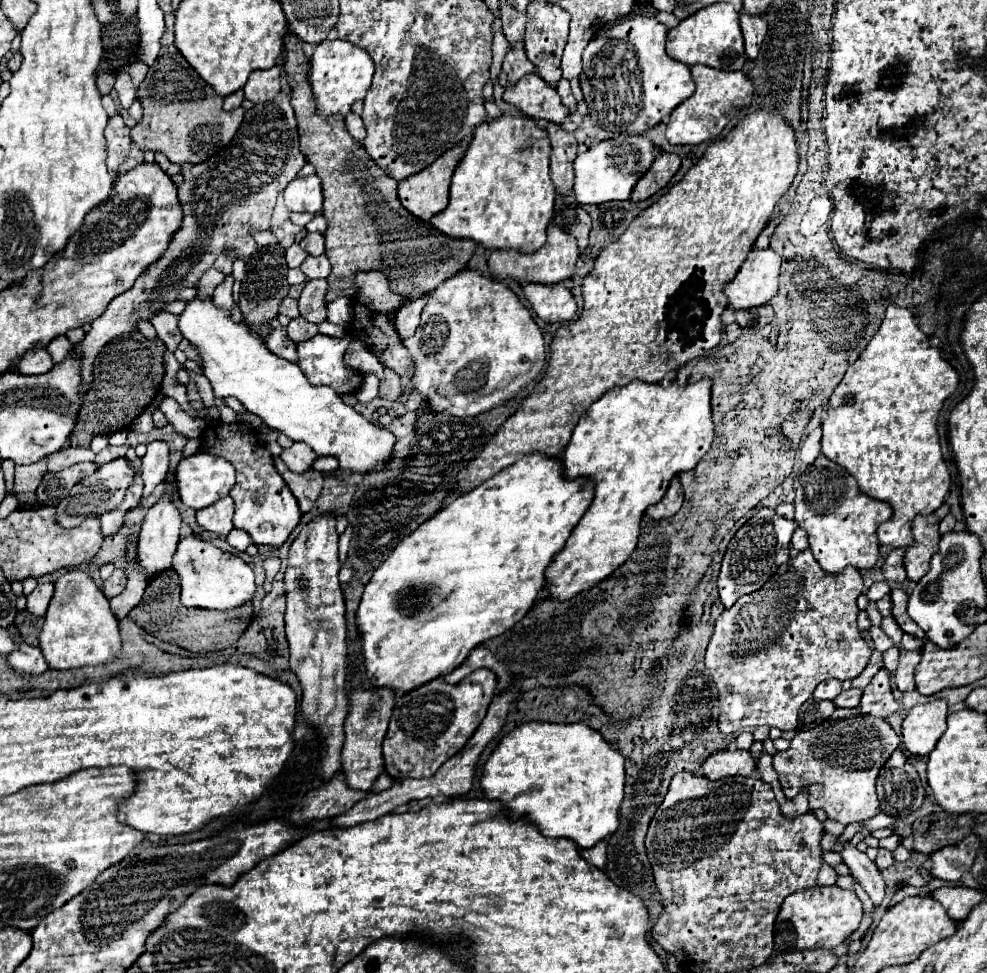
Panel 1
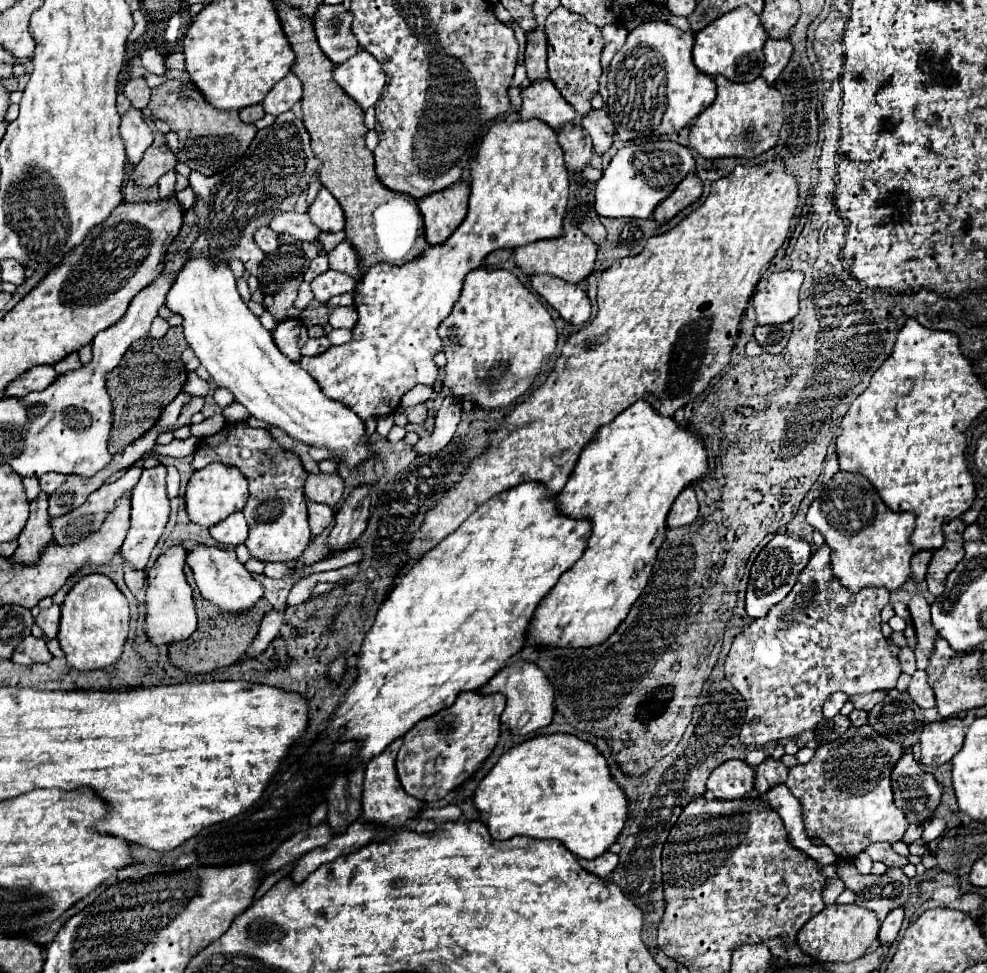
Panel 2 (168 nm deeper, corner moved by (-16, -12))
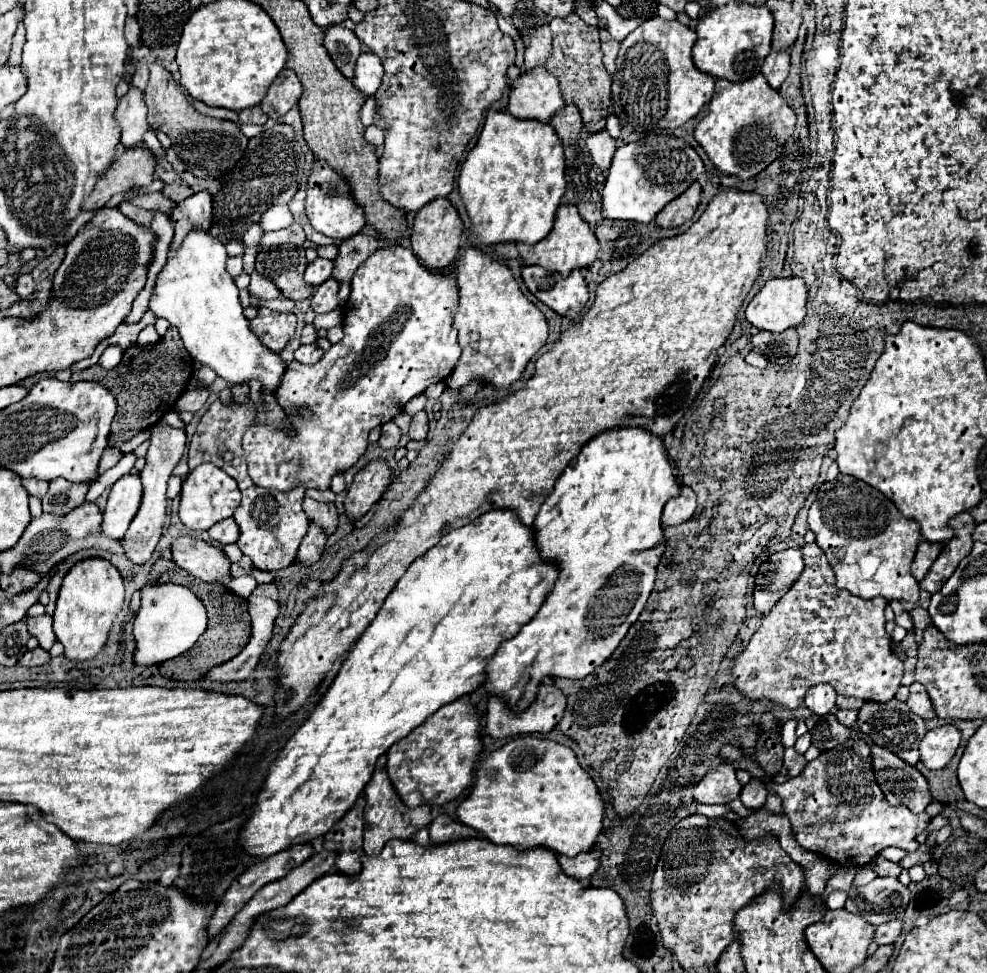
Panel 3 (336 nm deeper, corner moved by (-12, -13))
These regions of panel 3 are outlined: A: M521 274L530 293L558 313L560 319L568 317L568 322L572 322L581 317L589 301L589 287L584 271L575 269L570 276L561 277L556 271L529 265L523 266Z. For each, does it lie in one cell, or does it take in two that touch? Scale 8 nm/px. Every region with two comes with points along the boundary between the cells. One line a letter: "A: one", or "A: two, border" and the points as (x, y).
A: one

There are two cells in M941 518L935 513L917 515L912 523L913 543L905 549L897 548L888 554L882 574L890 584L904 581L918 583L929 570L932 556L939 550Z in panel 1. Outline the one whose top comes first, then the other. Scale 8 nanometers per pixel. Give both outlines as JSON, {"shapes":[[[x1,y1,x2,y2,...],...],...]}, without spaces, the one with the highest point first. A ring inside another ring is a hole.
{"shapes":[[[935,513,926,516,917,515,912,523,913,543,905,548,903,566,908,581,918,583,929,570,932,556,939,550,941,518]],[[897,548,888,554,884,565,882,566,882,574,886,578,885,581,890,584,900,584,908,581,906,571,903,566,905,549]]]}

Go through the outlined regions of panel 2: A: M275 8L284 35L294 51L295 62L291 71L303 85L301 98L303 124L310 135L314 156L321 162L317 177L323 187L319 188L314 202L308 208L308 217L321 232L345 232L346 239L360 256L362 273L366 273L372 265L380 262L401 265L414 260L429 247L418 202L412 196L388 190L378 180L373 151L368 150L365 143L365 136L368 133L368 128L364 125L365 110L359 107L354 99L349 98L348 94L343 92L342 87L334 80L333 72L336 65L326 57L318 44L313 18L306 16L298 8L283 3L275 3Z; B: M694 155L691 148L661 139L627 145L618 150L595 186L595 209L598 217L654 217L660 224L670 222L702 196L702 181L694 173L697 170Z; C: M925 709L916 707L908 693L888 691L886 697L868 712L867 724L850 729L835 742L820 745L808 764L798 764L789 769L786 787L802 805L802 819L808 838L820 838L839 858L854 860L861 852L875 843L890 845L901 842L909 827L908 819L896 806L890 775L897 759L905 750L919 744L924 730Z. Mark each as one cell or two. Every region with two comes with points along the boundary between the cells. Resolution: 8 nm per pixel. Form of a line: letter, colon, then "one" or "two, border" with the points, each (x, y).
A: two, border (323, 187), (330, 192), (341, 207), (345, 217), (344, 230)
B: two, border (693, 172), (654, 209), (653, 216)
C: two, border (867, 723), (881, 735), (891, 739), (905, 749)

